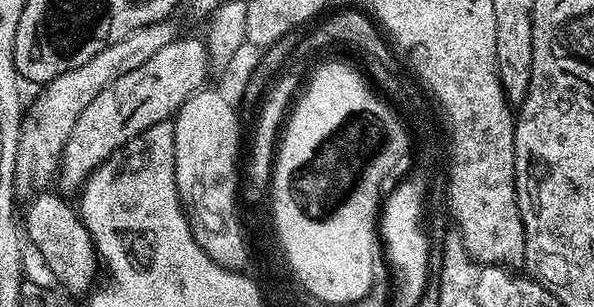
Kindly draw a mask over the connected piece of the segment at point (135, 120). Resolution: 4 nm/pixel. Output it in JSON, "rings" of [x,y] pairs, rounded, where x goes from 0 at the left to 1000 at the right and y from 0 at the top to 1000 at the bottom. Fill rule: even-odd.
{"rings":[[[305,114],[301,124],[288,130],[259,189],[251,189],[244,208],[232,215],[232,228],[219,228],[219,241],[205,241],[138,371],[131,371],[131,397],[125,397],[125,423],[118,423],[118,450],[111,450],[108,498],[101,508],[101,544],[98,550],[98,599],[111,622],[126,629],[140,612],[141,596],[153,573],[167,534],[177,534],[190,502],[205,476],[217,469],[226,446],[253,423],[253,410],[266,410],[266,397],[274,391],[288,394],[305,345],[318,326],[328,300],[338,296],[345,283],[343,257],[350,248],[354,225],[354,186],[345,134],[342,127],[328,130],[323,117]]]}

